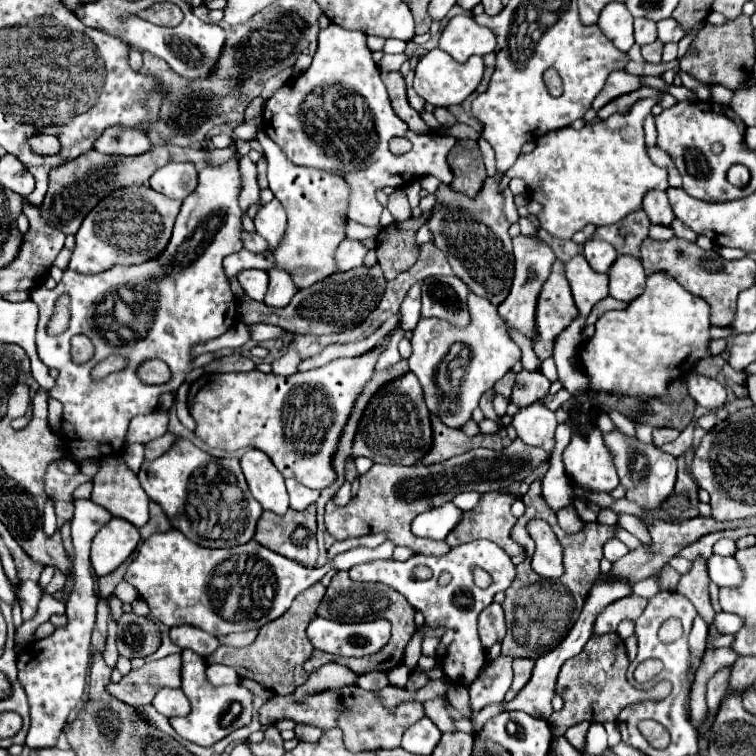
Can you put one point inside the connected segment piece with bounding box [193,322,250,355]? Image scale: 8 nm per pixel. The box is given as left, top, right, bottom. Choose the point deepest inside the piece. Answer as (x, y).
(235, 337)

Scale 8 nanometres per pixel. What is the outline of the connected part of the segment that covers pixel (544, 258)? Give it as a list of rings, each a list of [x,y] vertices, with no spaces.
[[[517,235],[517,237],[513,237],[513,251],[515,251],[515,277],[513,277],[513,285],[511,285],[507,299],[499,305],[499,317],[507,323],[509,329],[519,331],[527,339],[533,341],[537,335],[537,327],[535,327],[537,299],[539,299],[541,287],[543,287],[545,279],[549,277],[549,271],[551,271],[557,257],[553,255],[549,245],[541,243],[539,235]]]

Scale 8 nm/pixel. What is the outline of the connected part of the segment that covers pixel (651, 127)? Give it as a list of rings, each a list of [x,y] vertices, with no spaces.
[[[649,115],[649,117],[645,119],[645,145],[647,145],[647,147],[655,147],[655,139],[657,139],[655,123],[653,123],[653,115]]]

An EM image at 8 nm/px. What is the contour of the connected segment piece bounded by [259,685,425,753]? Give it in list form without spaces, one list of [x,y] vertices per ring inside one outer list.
[[[351,685],[351,687],[345,687],[345,689],[327,689],[327,691],[317,691],[317,693],[307,693],[303,697],[303,701],[297,701],[295,699],[295,693],[289,693],[289,695],[271,695],[271,699],[259,709],[259,719],[263,725],[273,725],[275,721],[281,721],[281,719],[291,719],[295,723],[305,723],[305,725],[311,725],[311,727],[317,727],[321,731],[327,731],[327,729],[341,729],[343,731],[343,741],[345,741],[345,747],[349,751],[375,751],[375,749],[395,749],[399,747],[401,743],[401,735],[403,731],[413,725],[417,719],[425,717],[425,711],[423,711],[423,703],[419,701],[405,701],[405,703],[399,703],[393,711],[389,711],[383,703],[381,703],[381,697],[379,697],[379,691],[365,691],[365,689],[359,689],[357,685]]]

